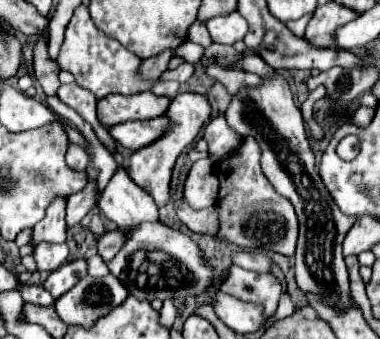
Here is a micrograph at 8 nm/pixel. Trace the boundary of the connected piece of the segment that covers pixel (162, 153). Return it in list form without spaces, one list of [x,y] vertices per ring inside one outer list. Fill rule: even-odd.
[[[179,93],[171,101],[171,105],[165,113],[165,117],[169,121],[169,131],[165,131],[155,143],[131,153],[131,157],[129,157],[129,177],[155,199],[157,207],[165,207],[169,203],[169,185],[171,185],[171,175],[173,175],[175,161],[183,153],[183,149],[195,141],[201,127],[209,119],[209,113],[211,113],[211,105],[209,105],[205,95]]]

